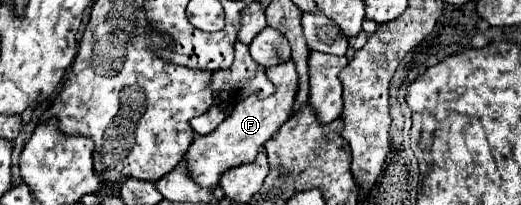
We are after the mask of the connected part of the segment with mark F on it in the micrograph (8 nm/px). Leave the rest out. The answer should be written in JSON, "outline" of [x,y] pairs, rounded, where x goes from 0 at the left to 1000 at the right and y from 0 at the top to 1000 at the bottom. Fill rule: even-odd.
{"outline":[[[551,288],[536,317],[516,327],[509,356],[532,424],[532,444],[524,463],[516,463],[509,483],[497,483],[493,463],[478,463],[474,483],[466,483],[451,512],[447,551],[413,639],[405,639],[401,659],[378,668],[367,698],[367,717],[355,756],[355,785],[359,785],[363,844],[374,863],[374,883],[382,902],[409,922],[420,893],[420,854],[428,834],[436,834],[451,805],[463,805],[463,795],[489,785],[505,698],[512,678],[520,678],[524,649],[559,571],[562,502],[566,502],[566,473],[574,444],[574,366],[566,346],[562,288]]]}

